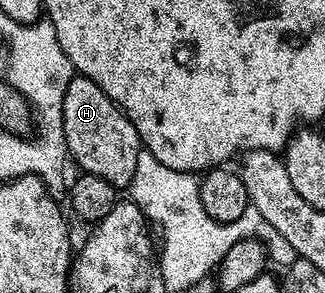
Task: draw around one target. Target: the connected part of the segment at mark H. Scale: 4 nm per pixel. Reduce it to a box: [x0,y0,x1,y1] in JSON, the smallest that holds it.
[63,74,143,190]

